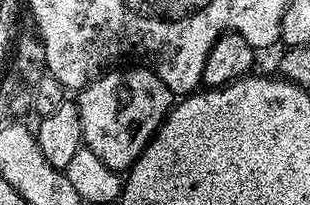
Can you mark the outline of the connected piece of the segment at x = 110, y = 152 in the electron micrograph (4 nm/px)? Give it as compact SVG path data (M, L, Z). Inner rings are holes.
M111 69L76 94L85 149L119 172L129 171L172 109L170 89L151 70L134 69Z

